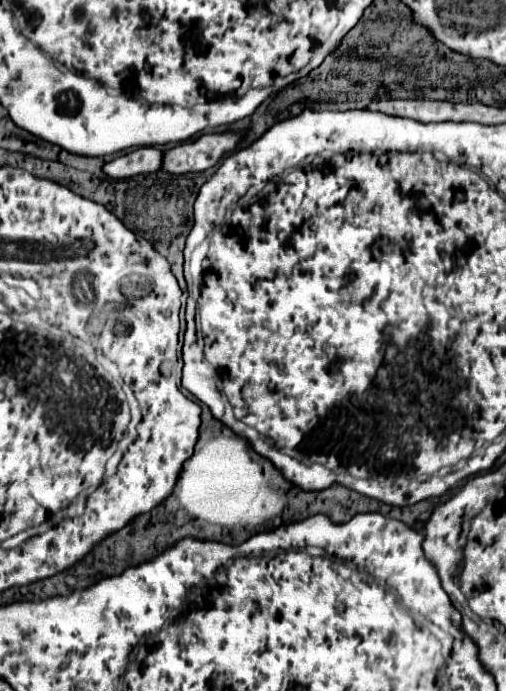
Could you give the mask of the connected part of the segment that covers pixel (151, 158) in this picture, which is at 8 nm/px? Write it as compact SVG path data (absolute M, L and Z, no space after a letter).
M136 149L128 155L122 155L102 167L102 171L112 179L126 179L138 173L158 171L162 165L162 151L158 149Z

